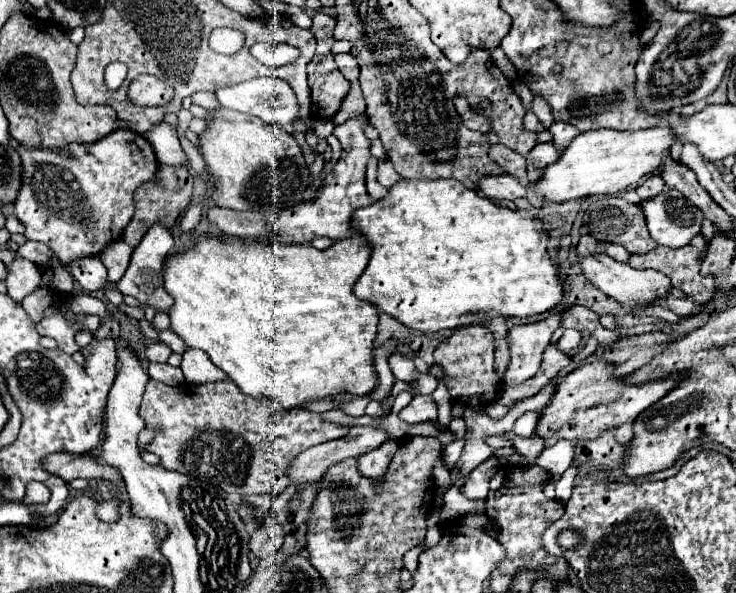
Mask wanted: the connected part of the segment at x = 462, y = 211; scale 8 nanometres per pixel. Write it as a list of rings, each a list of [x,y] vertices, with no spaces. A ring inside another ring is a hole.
[[[401,179],[381,201],[355,209],[351,225],[371,247],[369,263],[353,285],[353,293],[409,329],[437,333],[471,325],[483,317],[539,315],[563,299],[559,271],[545,249],[543,223],[523,219],[515,211],[495,205],[455,179]]]

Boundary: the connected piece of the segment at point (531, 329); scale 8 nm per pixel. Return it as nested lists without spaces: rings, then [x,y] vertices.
[[[553,313],[547,319],[529,325],[513,325],[507,331],[511,363],[505,371],[505,387],[519,385],[539,371],[545,347],[551,343],[555,329],[561,325],[563,313]]]

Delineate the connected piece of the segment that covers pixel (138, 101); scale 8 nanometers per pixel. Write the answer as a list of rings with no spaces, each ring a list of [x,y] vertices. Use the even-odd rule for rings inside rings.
[[[142,74],[129,86],[128,97],[132,103],[142,107],[155,107],[161,103],[169,103],[173,97],[173,89],[165,87],[161,79],[153,75]]]

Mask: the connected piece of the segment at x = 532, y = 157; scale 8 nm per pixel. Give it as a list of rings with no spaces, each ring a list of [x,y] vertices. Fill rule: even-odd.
[[[537,143],[527,155],[527,179],[529,183],[533,183],[533,179],[537,179],[537,175],[541,175],[541,167],[547,167],[549,163],[557,161],[557,149],[551,143]]]

